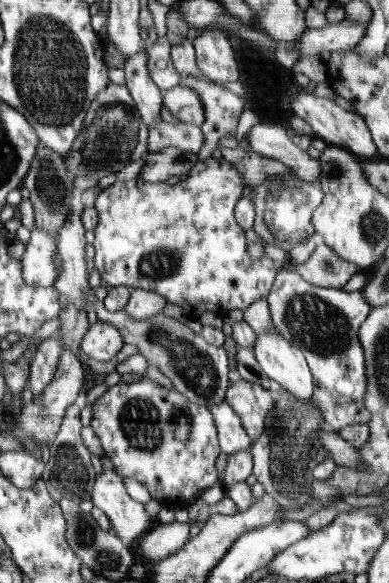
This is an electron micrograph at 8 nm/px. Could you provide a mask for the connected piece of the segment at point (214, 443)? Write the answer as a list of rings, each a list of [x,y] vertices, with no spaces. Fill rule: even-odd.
[[[142,379],[136,381],[136,383],[124,383],[119,382],[118,385],[109,387],[102,396],[100,396],[96,401],[94,401],[92,406],[93,418],[91,424],[89,425],[94,430],[94,433],[98,436],[98,439],[101,441],[102,449],[105,451],[105,455],[111,459],[112,465],[114,465],[114,470],[121,478],[132,477],[136,481],[140,481],[146,489],[148,489],[152,499],[156,499],[163,504],[176,504],[178,505],[178,499],[180,499],[180,505],[182,505],[182,499],[190,499],[192,495],[196,495],[198,491],[202,489],[208,489],[216,483],[218,479],[218,471],[216,471],[216,457],[220,455],[220,445],[219,439],[216,439],[216,426],[215,415],[212,413],[208,407],[201,407],[195,403],[190,402],[187,397],[184,397],[184,394],[178,392],[176,389],[174,391],[168,391],[164,387],[154,383],[150,379]],[[178,423],[188,423],[190,425],[190,430],[188,434],[188,439],[185,442],[178,441],[174,436],[175,425]]]

